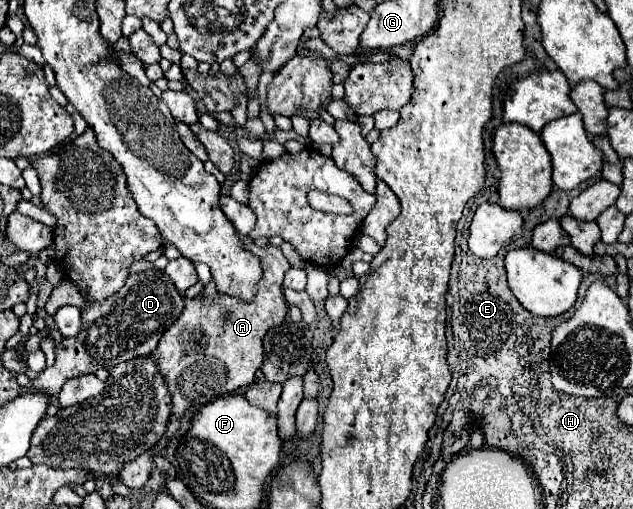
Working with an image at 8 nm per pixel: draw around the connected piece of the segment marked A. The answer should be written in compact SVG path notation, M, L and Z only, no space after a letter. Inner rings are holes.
M243 242L247 250L261 258L263 278L257 286L253 302L241 302L237 298L219 294L215 282L207 284L203 292L187 300L181 316L161 336L159 346L149 354L157 370L163 374L171 394L171 414L183 418L193 410L191 400L203 400L203 406L225 394L237 392L243 386L251 386L263 364L263 336L269 328L281 324L287 316L287 302L283 296L283 276L289 270L289 262L281 248L271 244L259 248Z

